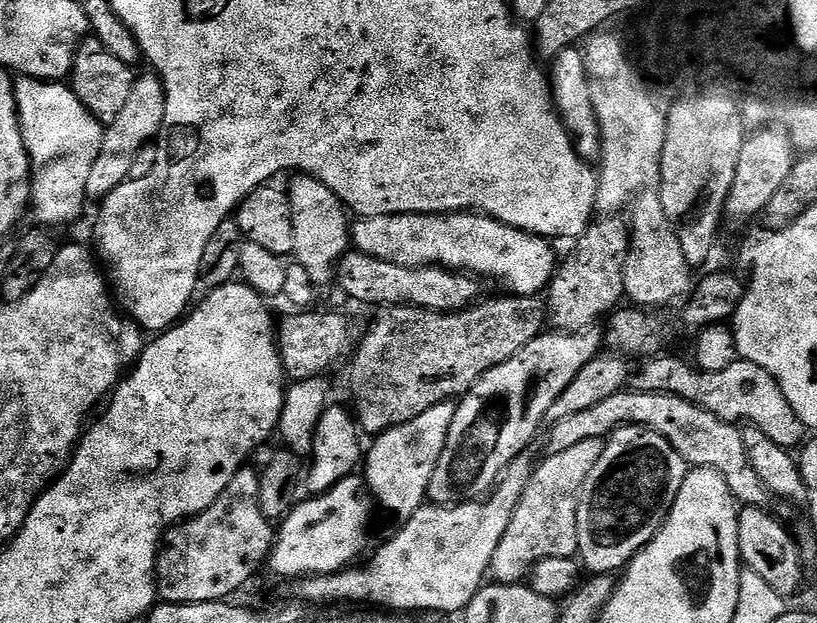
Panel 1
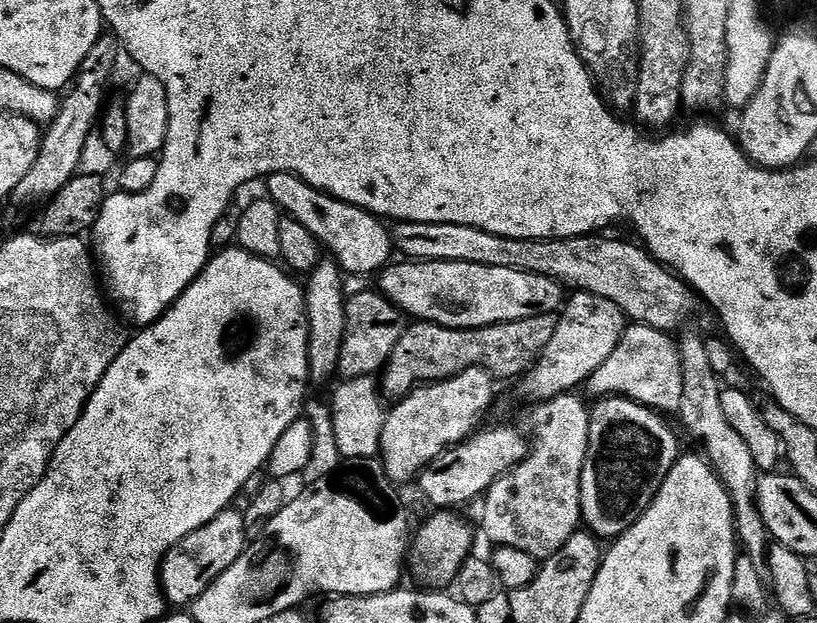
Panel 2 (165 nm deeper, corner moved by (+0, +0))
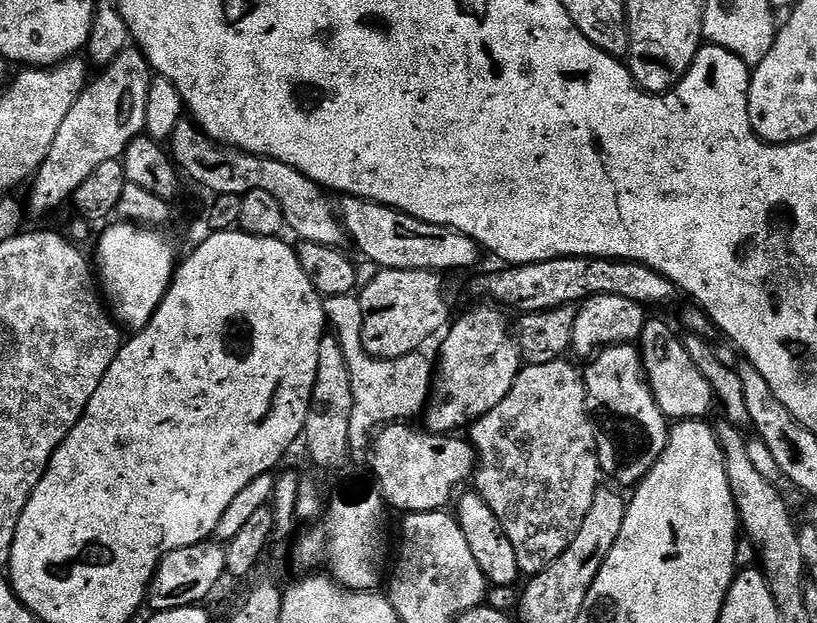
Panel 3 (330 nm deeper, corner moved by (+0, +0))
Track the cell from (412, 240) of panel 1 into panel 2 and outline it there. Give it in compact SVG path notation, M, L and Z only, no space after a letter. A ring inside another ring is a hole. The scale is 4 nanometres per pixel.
M275 172L273 176L267 177L267 184L267 199L273 200L281 213L302 222L302 226L306 226L306 230L310 230L310 234L314 234L314 238L320 241L327 251L329 248L333 252L329 253L345 273L353 272L356 276L364 276L367 272L376 274L393 259L394 236L381 217L342 202L289 172Z

